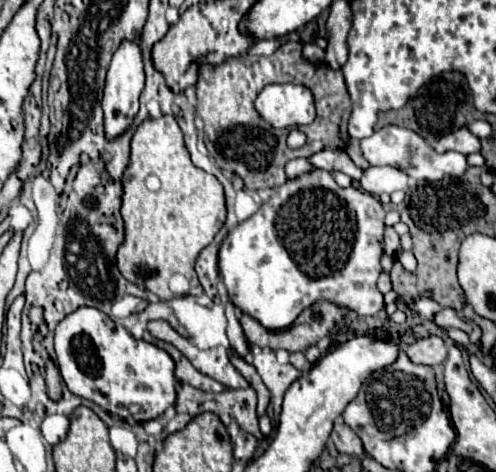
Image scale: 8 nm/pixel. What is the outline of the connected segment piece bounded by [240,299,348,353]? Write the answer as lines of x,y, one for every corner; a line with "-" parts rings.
320,299
318,303
312,303
306,311
302,311
302,315
298,315
298,319
292,323
292,327
288,327
286,331
270,331
270,329
264,329
258,321
254,321
252,317
244,315
242,317
242,329
244,329
244,335
246,335
246,341
250,345
258,345
258,347
270,347
270,349
286,349
288,353
294,353
294,351
306,351
310,345
316,345
322,337
326,337
336,325
340,325
346,317
346,307
338,307
326,299

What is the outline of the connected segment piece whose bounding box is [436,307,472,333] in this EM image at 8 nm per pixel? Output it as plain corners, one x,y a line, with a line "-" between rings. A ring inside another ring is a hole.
442,309
438,315
436,315
436,325
442,325
442,327
456,327
456,329
462,329
466,333
472,331
472,325
466,323
464,319
460,319
458,311
456,309

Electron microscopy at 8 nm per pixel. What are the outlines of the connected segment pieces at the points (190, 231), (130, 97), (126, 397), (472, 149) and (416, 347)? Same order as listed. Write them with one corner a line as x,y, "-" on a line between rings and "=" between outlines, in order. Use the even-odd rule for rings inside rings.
172,115
142,121
130,147
130,165
122,177
126,235
116,255
118,269
128,281
144,285
162,301
174,297
168,289
168,279
174,273
182,273
190,281
190,295
202,295
194,263
226,221
224,189
214,175
192,165
182,131
=
124,41
120,49
114,53
108,77
106,77
106,87
104,87
104,97
102,97
102,109
104,109
104,135
106,139
118,139
134,121
138,113
138,97
144,87
144,65
142,65
142,53
140,53
140,41
=
80,307
66,319
62,319
56,327
54,347
56,347
56,363
66,387
74,395
94,401
104,411
118,415
120,419
132,417
136,423
152,421
176,403
178,379
174,377
174,359
164,349
152,343
136,341
122,325
114,323
106,313
94,307
=
466,127
444,135
438,143
436,143
436,151
438,153
446,153
446,151
458,151
462,155
470,155
480,151
480,139
474,137
=
424,337
424,339
418,339
416,343
408,345
406,349
406,355
410,357
412,363
422,363
422,365
440,365
444,359
446,359
446,345
440,337

